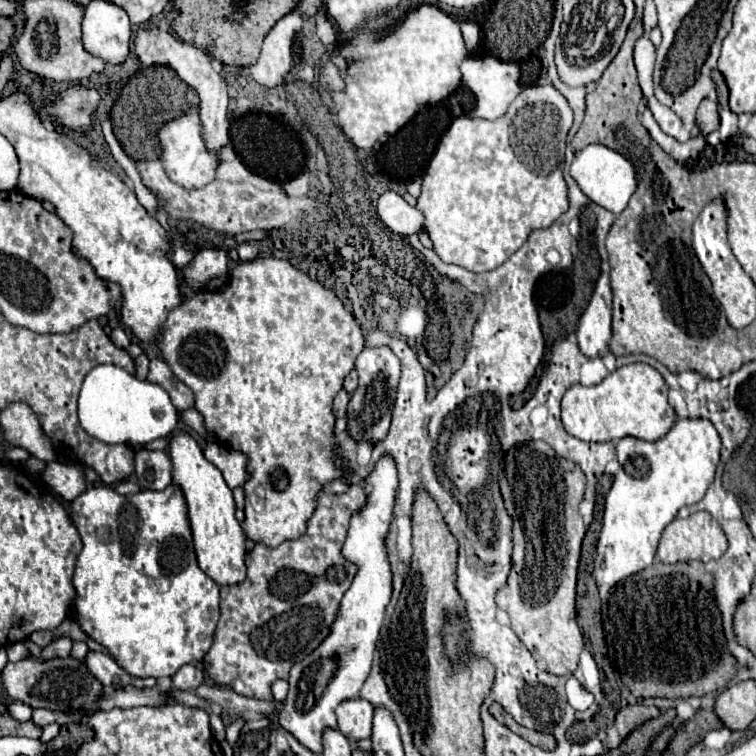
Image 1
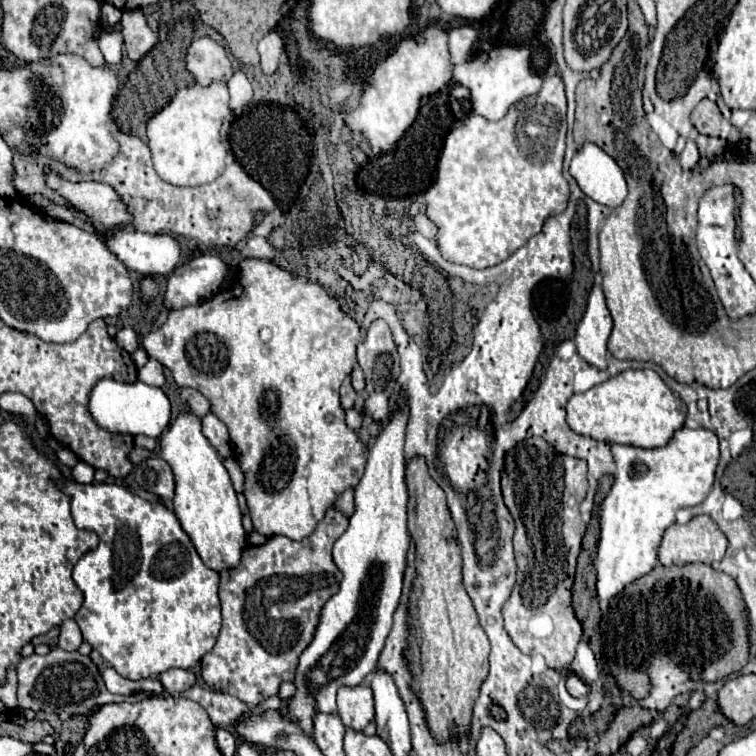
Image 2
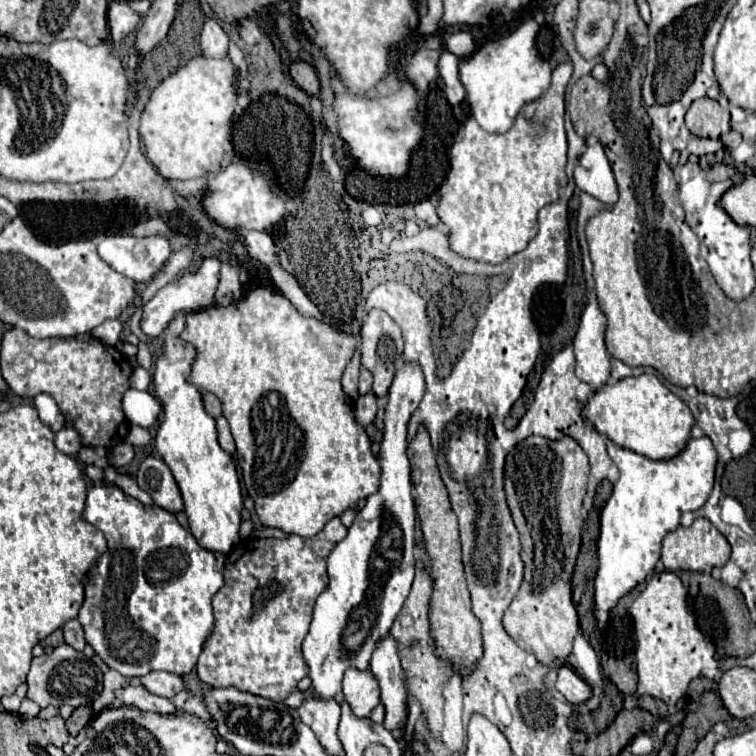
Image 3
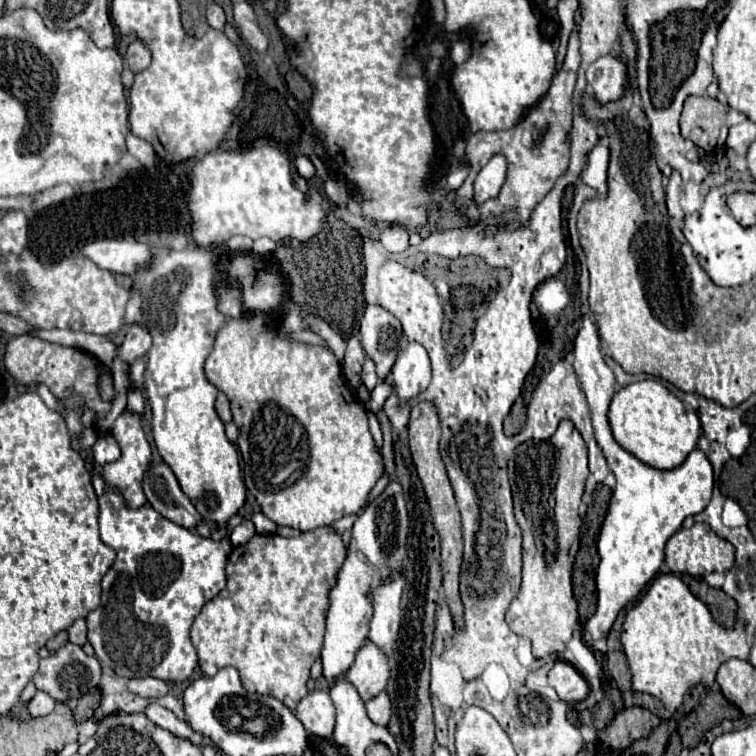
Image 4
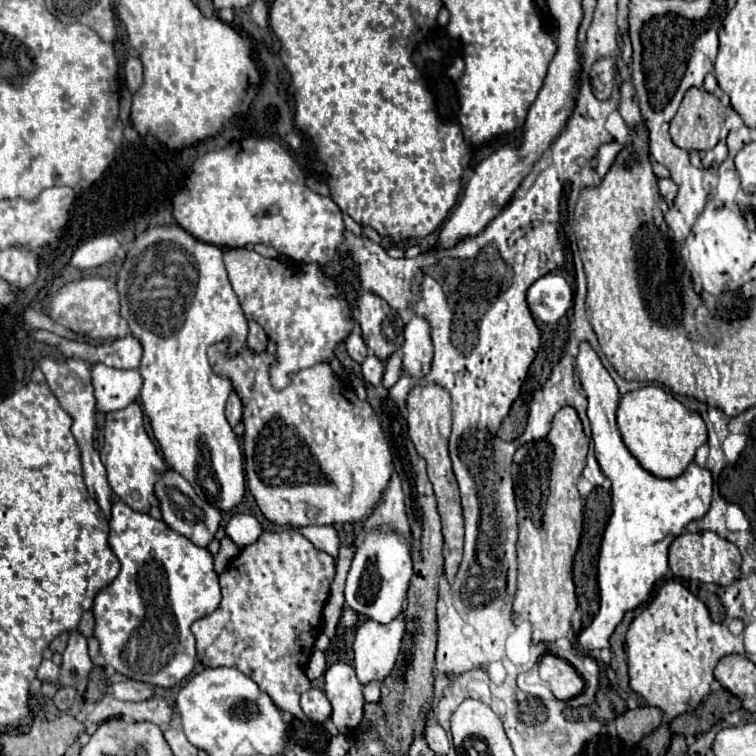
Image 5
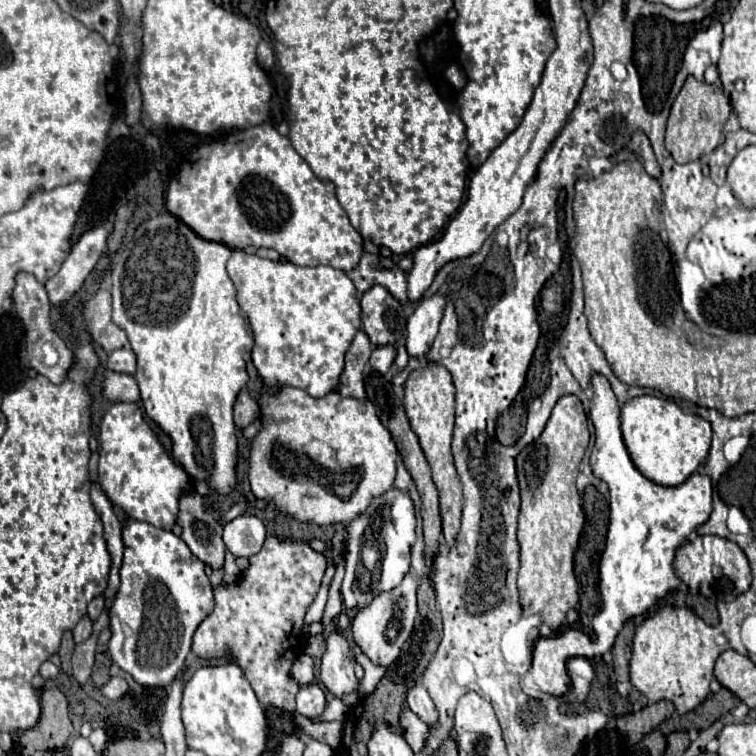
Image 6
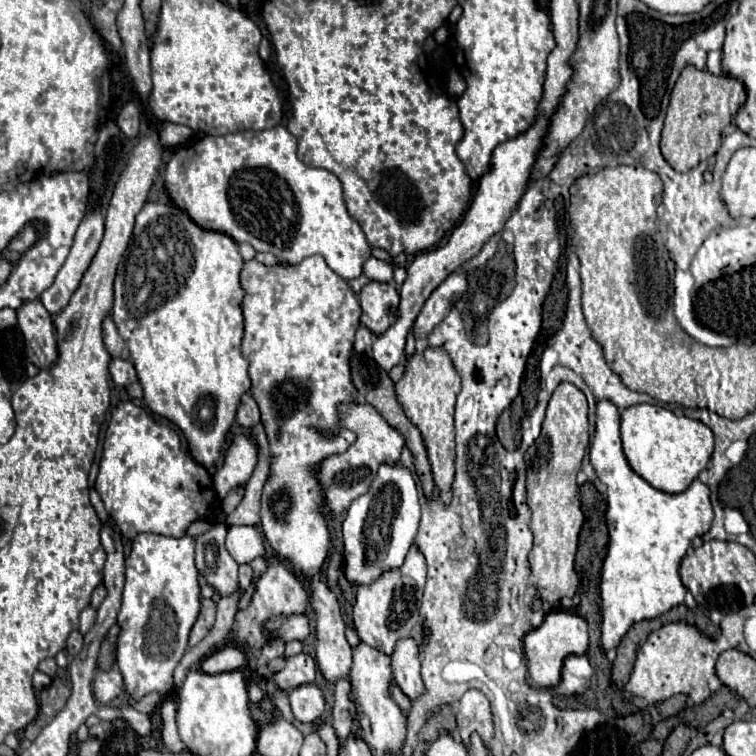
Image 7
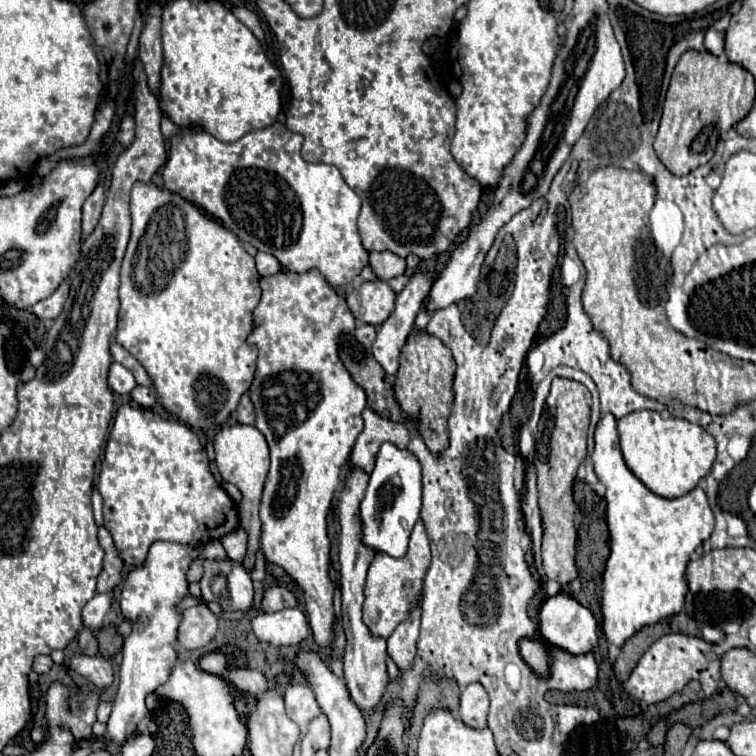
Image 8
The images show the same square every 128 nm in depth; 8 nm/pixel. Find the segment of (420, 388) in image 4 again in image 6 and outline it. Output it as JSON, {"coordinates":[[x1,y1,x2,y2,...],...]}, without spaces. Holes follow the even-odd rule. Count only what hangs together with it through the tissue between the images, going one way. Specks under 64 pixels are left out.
{"coordinates":[[436,292,432,296,422,298,422,302,416,306,414,314,408,320,406,348,410,356,424,358,426,352,430,350,438,334,440,316,444,314,444,304,446,304,446,296]]}

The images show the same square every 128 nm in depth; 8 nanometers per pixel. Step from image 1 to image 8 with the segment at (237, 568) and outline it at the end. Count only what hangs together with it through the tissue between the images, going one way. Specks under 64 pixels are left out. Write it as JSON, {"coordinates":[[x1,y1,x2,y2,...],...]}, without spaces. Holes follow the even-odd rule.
{"coordinates":[[136,182,130,194,130,210,132,210,132,236,130,236,130,244,124,256,124,264,122,264,122,276,120,276,120,312,118,312,118,330,116,330,116,342,126,348,130,354,134,354,134,358,144,366,144,370,148,372,148,376,154,382,154,390,158,394,158,402,178,420,186,422,192,428,200,428,200,430,208,430,208,428,218,428,228,416,230,412,236,410,240,398,244,392,248,392,252,378,254,378,254,370,256,370,256,356,258,356,258,348,254,344,248,342,250,332,256,328,254,324,254,308,260,302,260,274,254,266,254,258,242,248,240,240,234,236,232,230,224,228,220,222,216,222,214,218,210,218,206,212,202,212,202,208,198,208,194,202,186,200,184,196,170,192,166,188,148,184,148,182]]}

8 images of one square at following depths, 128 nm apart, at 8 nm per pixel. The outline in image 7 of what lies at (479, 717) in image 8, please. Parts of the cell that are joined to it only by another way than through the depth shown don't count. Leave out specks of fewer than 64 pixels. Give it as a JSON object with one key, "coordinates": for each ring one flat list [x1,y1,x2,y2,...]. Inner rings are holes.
{"coordinates":[[468,690,458,702,458,736,466,742,472,732,478,732,486,744,492,740,492,714,488,698,480,690]]}

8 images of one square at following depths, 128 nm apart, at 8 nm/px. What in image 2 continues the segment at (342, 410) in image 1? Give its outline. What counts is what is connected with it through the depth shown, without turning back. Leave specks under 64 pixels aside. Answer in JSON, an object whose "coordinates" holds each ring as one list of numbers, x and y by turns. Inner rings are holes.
{"coordinates":[[346,376,346,380,342,382,342,390,340,390,340,400,342,400,342,408,344,410,350,410,356,402,356,392,350,384,350,376]]}

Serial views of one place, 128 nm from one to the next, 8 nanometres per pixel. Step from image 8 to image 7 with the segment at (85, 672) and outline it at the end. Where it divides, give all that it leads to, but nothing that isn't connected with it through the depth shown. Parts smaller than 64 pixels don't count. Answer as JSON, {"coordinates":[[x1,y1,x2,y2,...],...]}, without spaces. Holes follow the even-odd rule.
{"coordinates":[[98,670,94,676,94,696,98,702,108,704,114,698,118,698,124,690,124,680,122,674,116,670]]}

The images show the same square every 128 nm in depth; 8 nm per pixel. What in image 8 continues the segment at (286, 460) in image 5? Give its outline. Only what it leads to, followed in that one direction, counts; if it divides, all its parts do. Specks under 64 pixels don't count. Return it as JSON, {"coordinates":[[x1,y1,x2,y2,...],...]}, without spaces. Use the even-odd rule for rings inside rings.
{"coordinates":[[370,408,362,412,362,418,364,418,364,430,352,448,350,464,356,464,366,472,372,472,372,464,376,460,380,444,392,442,398,448,404,448,410,442,410,430,404,422,386,420,376,412,372,412]]}

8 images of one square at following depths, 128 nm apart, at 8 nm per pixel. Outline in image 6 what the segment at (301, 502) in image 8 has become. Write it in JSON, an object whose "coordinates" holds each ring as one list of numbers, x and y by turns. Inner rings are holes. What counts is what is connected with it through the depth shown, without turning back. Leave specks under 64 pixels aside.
{"coordinates":[[234,250,232,252,232,258,228,260,228,276,232,278,236,290,238,290,238,304,240,308,246,312,248,316,248,322,250,322,250,328,252,328,252,334,254,334,254,348,252,348,252,362,262,378,262,384,268,386,268,388,284,388,284,386,292,386,292,388,300,388,300,390,306,390,310,396,314,398,322,398,326,396,328,392,336,392,338,390,338,384,340,384,340,374,344,372,344,356,346,356,346,350,354,338,354,334,360,330,362,322,360,322,360,302,356,298,356,288,352,284,352,280,348,278,346,272,342,270,336,270,332,266,296,266,288,260,264,260,260,256,250,256,246,254,244,250],[338,630,328,634,326,652,322,656,320,680,334,696,344,696,358,686,354,676,354,654,346,642,346,636]]}

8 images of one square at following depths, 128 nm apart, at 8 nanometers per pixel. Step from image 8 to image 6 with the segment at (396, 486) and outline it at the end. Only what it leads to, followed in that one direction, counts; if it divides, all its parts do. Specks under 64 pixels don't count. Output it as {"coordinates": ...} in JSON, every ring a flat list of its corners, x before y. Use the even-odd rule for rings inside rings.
{"coordinates":[[390,488,346,524,346,574,342,598,346,608,362,608,380,592,396,588,410,570,410,550,416,542,416,512,408,492]]}

